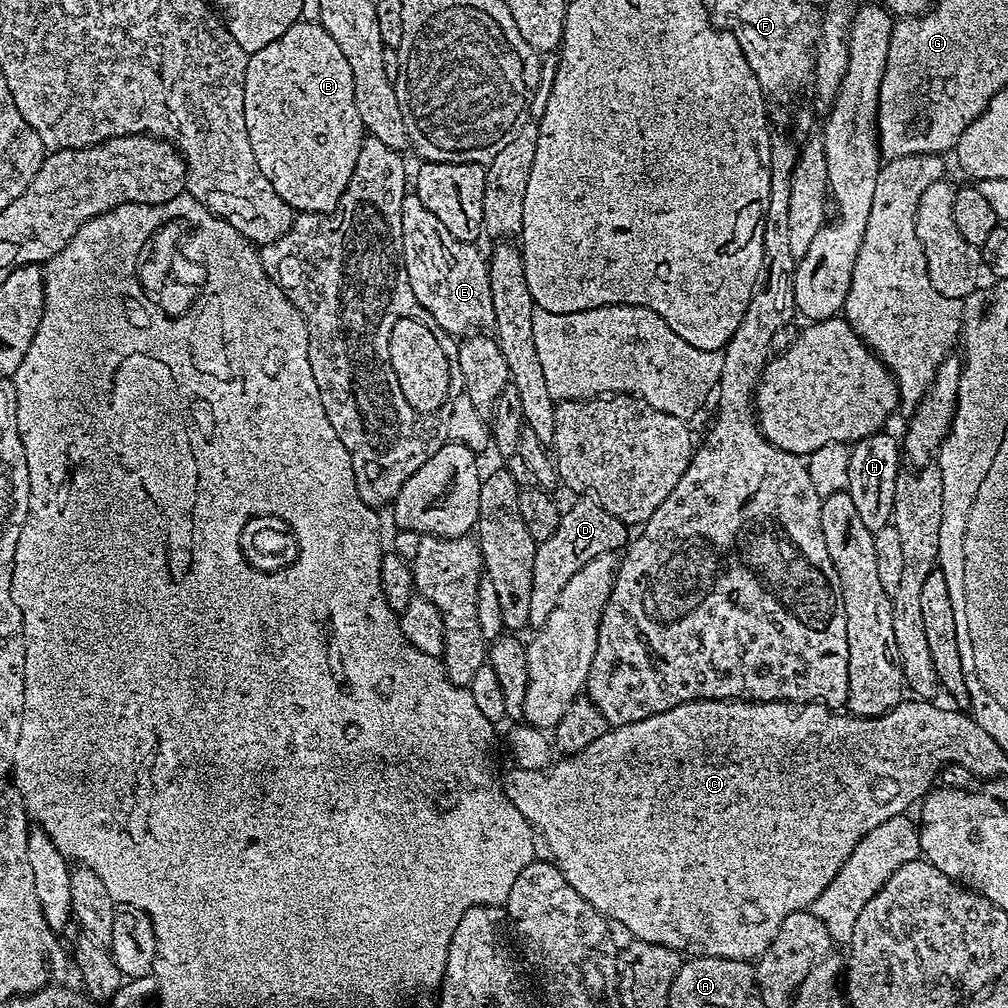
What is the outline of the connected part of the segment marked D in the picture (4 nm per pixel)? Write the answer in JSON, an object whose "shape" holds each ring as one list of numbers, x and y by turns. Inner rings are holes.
{"shape":[[587,498,573,499,569,508,560,513,558,530,554,530,554,538,546,538,546,542,537,544,534,554,534,590,530,590,529,625,538,630,550,618,554,606,558,606,558,598,566,587,566,582,586,566,598,554,616,552,629,543,629,525,624,524,614,514,610,514,597,500]]}

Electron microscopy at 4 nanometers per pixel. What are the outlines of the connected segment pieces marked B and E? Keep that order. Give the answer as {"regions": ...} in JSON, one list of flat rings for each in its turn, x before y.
{"regions":[[[319,22,304,23,292,24,290,30,286,30,286,34,282,34,282,38,270,42,270,46,262,46,262,50,249,55,246,78,244,79,246,134,250,134,250,146,254,149,254,159,258,161,258,170,262,170,262,174,266,174,266,178,270,178,270,186,274,186,274,190,278,194,278,198,282,198,282,202,286,202,297,213,329,212,338,206,338,202,350,182,350,174,354,174,354,166,358,162,358,150,362,150,362,142,366,138,366,133,362,126,362,118,358,118,358,110,354,107,354,74,350,74,350,66,342,55,342,49,338,46,338,42,334,42,334,38,330,38,330,34,326,34,326,30]],[[414,194,405,196,402,202,402,254,410,290,414,290,414,298,418,298,425,313,454,338,463,338,473,330,491,329,494,322,494,298,490,294,488,262,485,253,480,253,478,249,476,244,454,238,454,234,446,230,445,224,435,214,430,214,430,210,426,210,426,206,422,206]]]}

